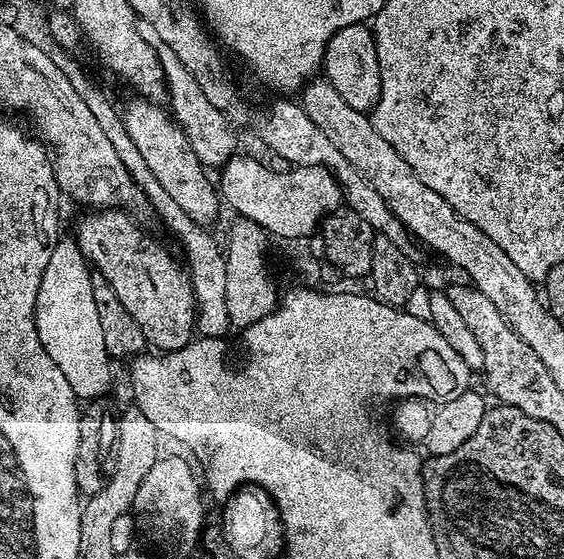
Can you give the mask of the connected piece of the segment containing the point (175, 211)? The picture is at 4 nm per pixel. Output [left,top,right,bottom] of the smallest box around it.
[163,198,230,337]

